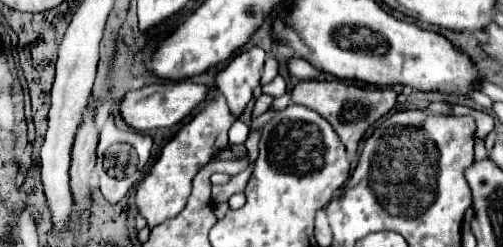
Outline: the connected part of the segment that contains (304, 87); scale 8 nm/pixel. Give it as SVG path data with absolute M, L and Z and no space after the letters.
M299 81L295 85L295 89L291 91L291 99L297 105L305 105L313 111L317 111L319 115L327 117L327 121L331 121L333 129L339 131L339 137L343 141L343 145L347 147L347 153L353 155L357 151L359 139L365 135L365 131L383 115L387 115L395 101L397 101L397 93L391 87L385 89L361 89L355 85L345 85L345 83L337 83L337 81Z

